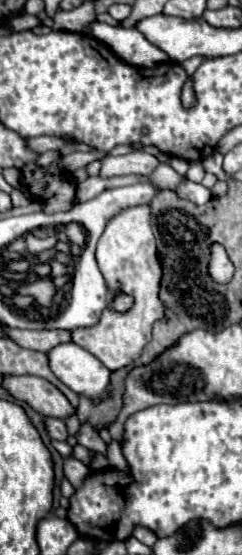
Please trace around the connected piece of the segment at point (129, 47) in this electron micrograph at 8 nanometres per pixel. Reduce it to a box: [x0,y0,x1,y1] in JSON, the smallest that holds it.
[89,20,169,66]

